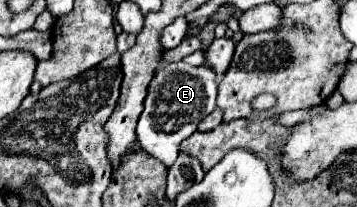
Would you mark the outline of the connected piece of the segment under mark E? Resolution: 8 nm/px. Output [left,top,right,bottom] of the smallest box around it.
[138,35,216,168]

